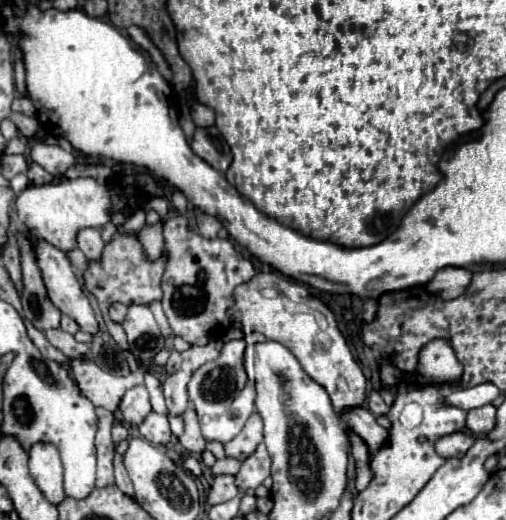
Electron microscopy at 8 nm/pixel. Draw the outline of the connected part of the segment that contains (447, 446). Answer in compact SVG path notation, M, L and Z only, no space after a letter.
M453 433L453 435L445 435L443 439L435 441L435 451L449 459L449 457L459 457L463 453L467 453L467 449L475 443L473 437L467 437L463 433Z

